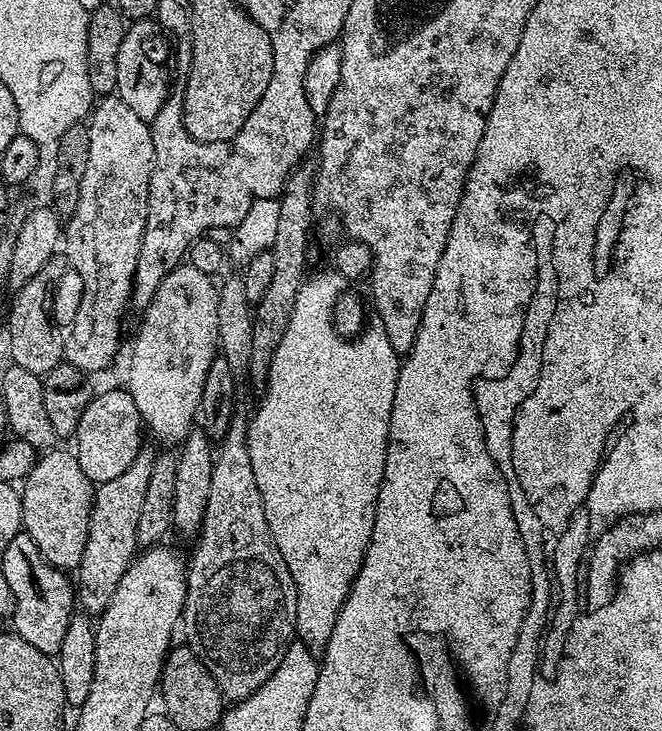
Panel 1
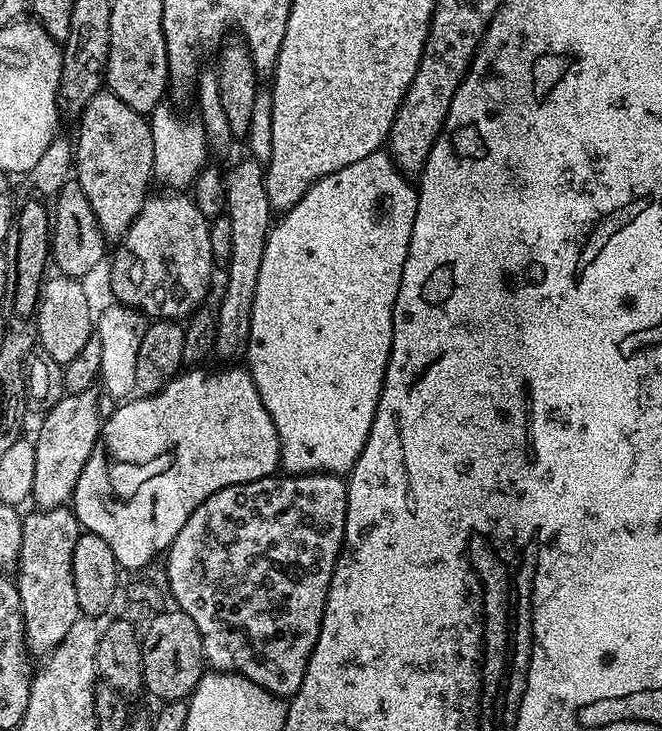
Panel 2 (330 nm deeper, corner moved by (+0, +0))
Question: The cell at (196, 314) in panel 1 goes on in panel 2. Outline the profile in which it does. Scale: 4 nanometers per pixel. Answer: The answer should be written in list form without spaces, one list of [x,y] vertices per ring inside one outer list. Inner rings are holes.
[[[176,190],[165,192],[165,196],[149,195],[136,220],[119,237],[120,245],[110,256],[112,292],[119,303],[145,314],[153,312],[153,317],[187,318],[201,307],[212,280],[210,220],[198,210],[191,195]]]

